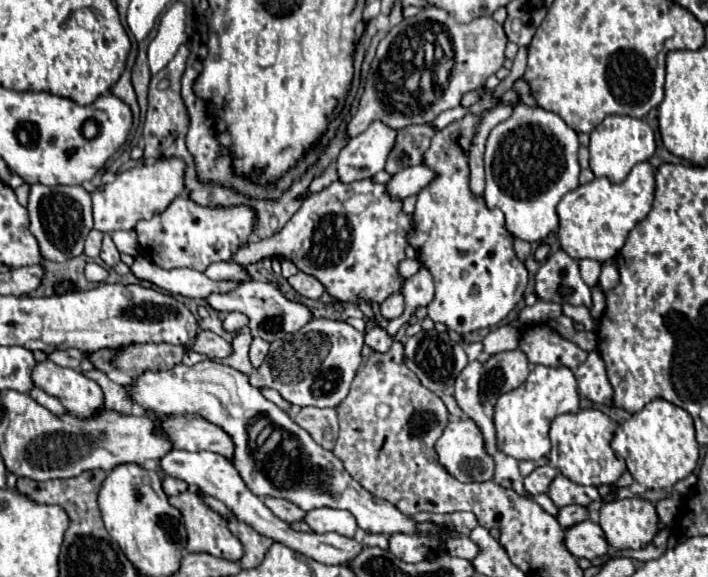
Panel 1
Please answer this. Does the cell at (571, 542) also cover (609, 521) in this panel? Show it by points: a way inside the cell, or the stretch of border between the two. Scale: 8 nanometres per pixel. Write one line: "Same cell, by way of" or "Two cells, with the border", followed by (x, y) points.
Two cells, with the border (596, 519), (597, 523), (600, 525), (600, 528), (602, 528), (604, 534), (606, 535), (606, 540), (608, 541), (610, 548)

